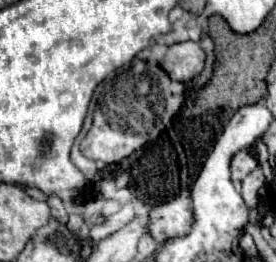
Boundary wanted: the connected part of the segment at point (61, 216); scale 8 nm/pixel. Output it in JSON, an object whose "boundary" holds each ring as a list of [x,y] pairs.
{"boundary":[[[53,196],[51,200],[47,200],[47,204],[49,204],[49,208],[51,208],[53,218],[55,218],[59,224],[65,224],[65,222],[67,222],[67,210],[65,210],[63,202],[61,202],[57,196]]]}

